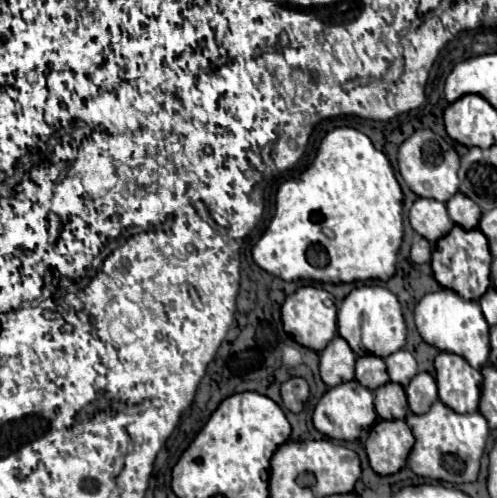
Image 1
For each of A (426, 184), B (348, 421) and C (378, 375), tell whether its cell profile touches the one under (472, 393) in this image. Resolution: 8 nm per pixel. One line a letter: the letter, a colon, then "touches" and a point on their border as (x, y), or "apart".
A: apart
B: apart
C: apart

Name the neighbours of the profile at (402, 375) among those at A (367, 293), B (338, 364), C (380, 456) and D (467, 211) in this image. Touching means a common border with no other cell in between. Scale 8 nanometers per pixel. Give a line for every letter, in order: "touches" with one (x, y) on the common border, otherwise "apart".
A: touches (394, 352)
B: apart
C: apart
D: apart

